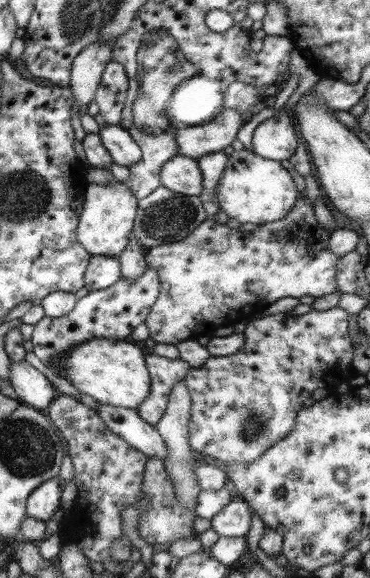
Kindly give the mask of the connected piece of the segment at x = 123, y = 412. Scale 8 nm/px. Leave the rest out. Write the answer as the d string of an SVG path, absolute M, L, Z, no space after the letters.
M100 404L96 412L106 428L127 442L128 446L147 457L156 457L164 462L164 440L151 424L143 422L136 409Z

